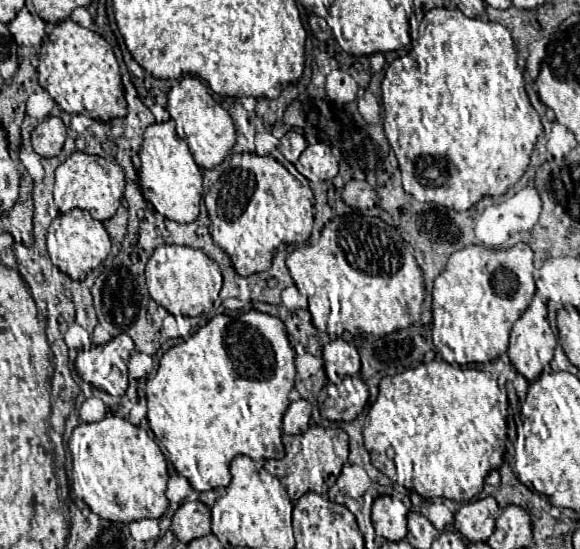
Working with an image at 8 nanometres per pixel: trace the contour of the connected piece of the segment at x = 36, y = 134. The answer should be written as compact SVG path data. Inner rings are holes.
M59 117L45 119L41 125L37 125L37 129L31 135L35 153L45 159L57 157L61 153L65 135L67 135L67 129Z

